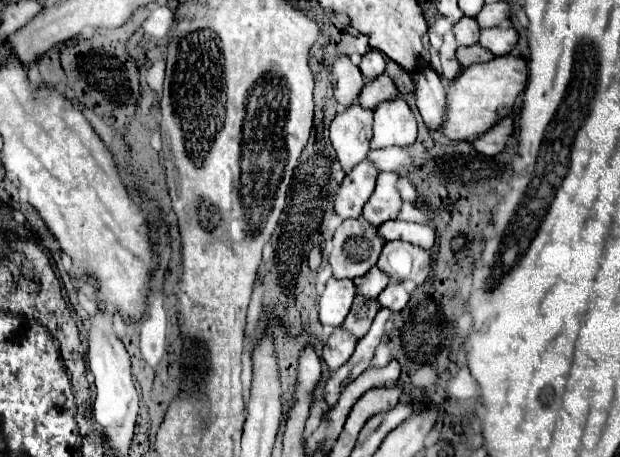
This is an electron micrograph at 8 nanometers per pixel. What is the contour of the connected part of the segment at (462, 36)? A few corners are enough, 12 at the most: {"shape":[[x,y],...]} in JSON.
{"shape":[[464,16],[454,26],[460,46],[478,42],[478,24]]}

